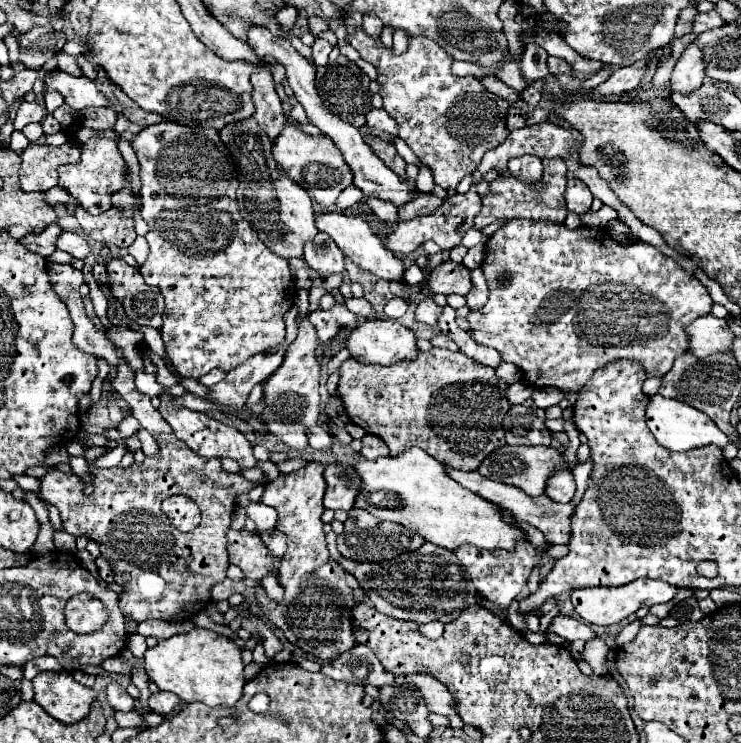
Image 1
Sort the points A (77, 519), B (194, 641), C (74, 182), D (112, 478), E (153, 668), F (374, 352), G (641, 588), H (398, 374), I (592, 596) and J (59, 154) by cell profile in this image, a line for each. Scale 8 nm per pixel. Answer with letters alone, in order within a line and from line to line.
A D
B E
C
F
G I
H
J

